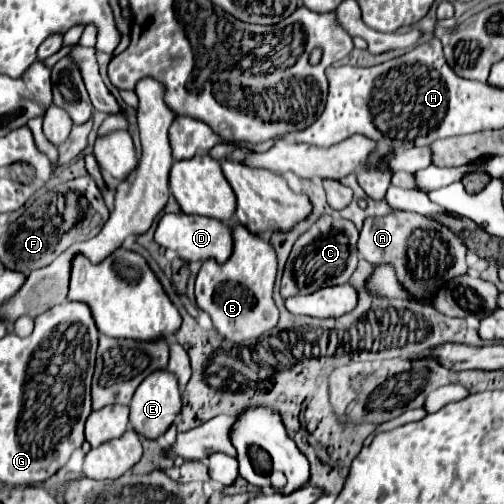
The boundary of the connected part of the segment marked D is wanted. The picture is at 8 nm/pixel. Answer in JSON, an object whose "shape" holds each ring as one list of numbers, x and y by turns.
{"shape":[[164,214,156,228,156,242,164,248,174,250,186,262,198,260,216,260,226,262,232,254,232,228,216,218,208,216,190,216,190,214]]}

